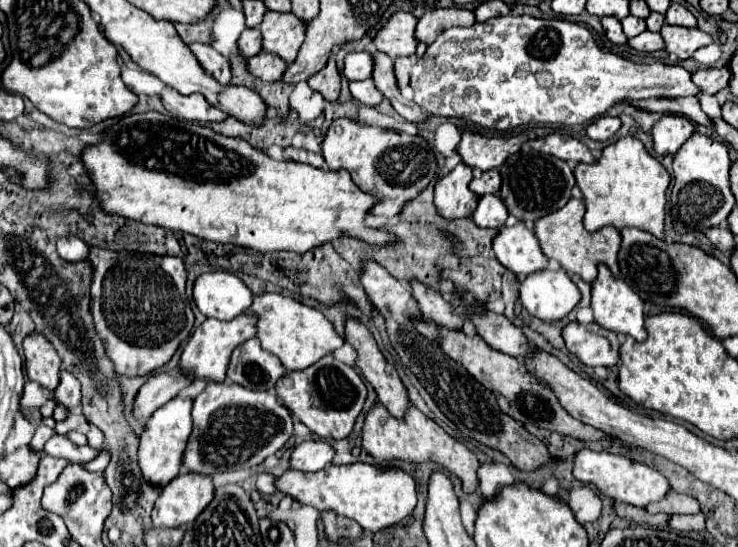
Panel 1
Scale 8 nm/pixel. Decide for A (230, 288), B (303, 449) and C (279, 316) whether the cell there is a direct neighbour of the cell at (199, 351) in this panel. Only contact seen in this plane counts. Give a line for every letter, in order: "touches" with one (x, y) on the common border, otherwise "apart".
A: touches (224, 320)
B: apart
C: touches (256, 322)

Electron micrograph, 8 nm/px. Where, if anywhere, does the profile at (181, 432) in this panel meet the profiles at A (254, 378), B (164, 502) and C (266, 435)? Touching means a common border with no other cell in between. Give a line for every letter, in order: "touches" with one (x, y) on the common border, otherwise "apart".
A: apart
B: touches (169, 481)
C: touches (190, 432)

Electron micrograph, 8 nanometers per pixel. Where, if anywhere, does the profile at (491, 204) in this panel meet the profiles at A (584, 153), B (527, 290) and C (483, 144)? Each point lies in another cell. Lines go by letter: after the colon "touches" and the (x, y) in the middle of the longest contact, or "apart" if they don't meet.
A: apart
B: apart
C: apart

